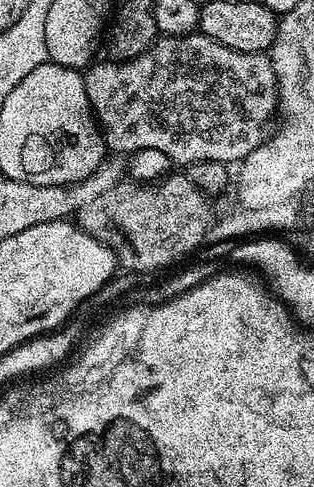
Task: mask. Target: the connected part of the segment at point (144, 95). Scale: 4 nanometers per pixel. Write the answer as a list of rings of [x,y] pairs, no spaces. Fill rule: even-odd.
[[[200,34],[161,36],[153,41],[153,45],[146,52],[140,52],[135,58],[130,60],[105,58],[102,64],[97,63],[90,63],[84,69],[85,89],[87,90],[89,105],[93,108],[93,115],[97,117],[98,125],[104,135],[106,149],[113,154],[125,154],[121,152],[136,154],[142,152],[145,148],[154,148],[155,150],[163,150],[163,154],[167,154],[167,158],[174,165],[186,164],[186,166],[192,166],[203,162],[219,162],[226,166],[233,166],[244,160],[247,154],[251,154],[251,150],[255,150],[261,145],[261,141],[266,139],[267,131],[265,132],[265,127],[268,126],[269,119],[272,116],[274,119],[279,108],[279,85],[275,78],[275,70],[271,66],[266,53],[231,50],[227,46]]]

